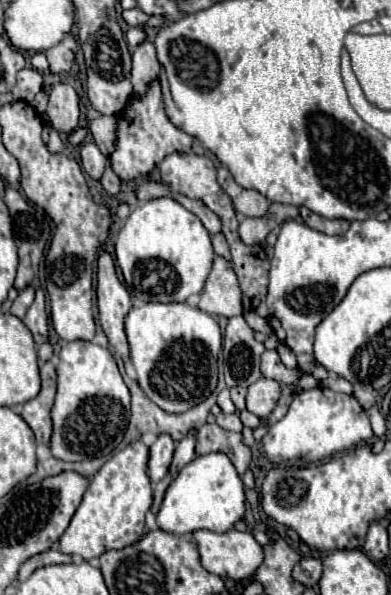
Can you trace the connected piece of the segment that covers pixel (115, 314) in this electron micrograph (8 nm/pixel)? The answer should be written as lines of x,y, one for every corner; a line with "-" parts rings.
107,252
99,254
97,270
96,301
99,306
99,322
109,338
109,344
125,360
129,356
129,346
123,330
123,320
131,310
131,296
115,274
115,264

